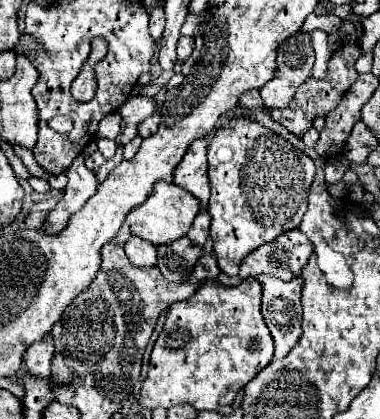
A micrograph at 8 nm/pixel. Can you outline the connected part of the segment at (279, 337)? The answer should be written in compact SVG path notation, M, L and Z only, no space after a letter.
M259 274L263 286L261 314L275 342L275 358L283 358L301 338L301 286L303 278L297 276L289 282Z

